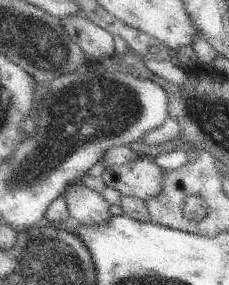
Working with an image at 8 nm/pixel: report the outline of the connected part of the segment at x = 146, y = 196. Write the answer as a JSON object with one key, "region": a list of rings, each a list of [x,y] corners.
{"region":[[[141,149],[141,156],[136,156],[136,160],[128,162],[128,164],[107,168],[101,178],[106,186],[111,186],[121,192],[122,195],[146,201],[162,192],[162,176],[163,170],[156,165],[151,152]]]}

